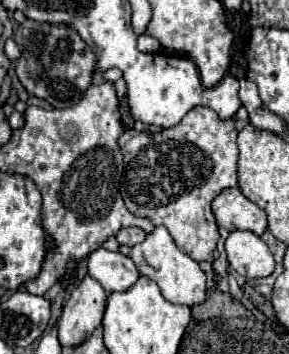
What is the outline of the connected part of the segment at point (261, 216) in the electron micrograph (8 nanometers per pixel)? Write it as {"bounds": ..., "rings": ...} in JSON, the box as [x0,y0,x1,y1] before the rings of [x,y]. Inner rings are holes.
{"bounds":[213,187,267,235],"rings":[[[237,187],[225,189],[215,197],[213,213],[217,225],[227,231],[251,231],[255,235],[263,235],[267,231],[265,211],[249,201]]]}

